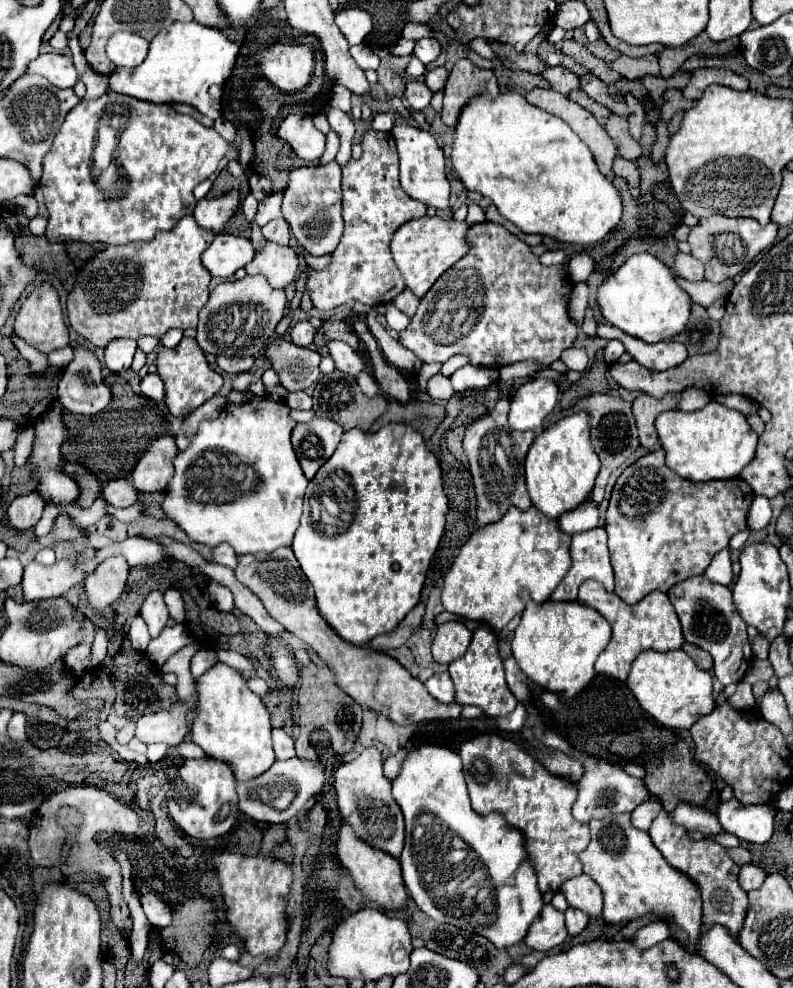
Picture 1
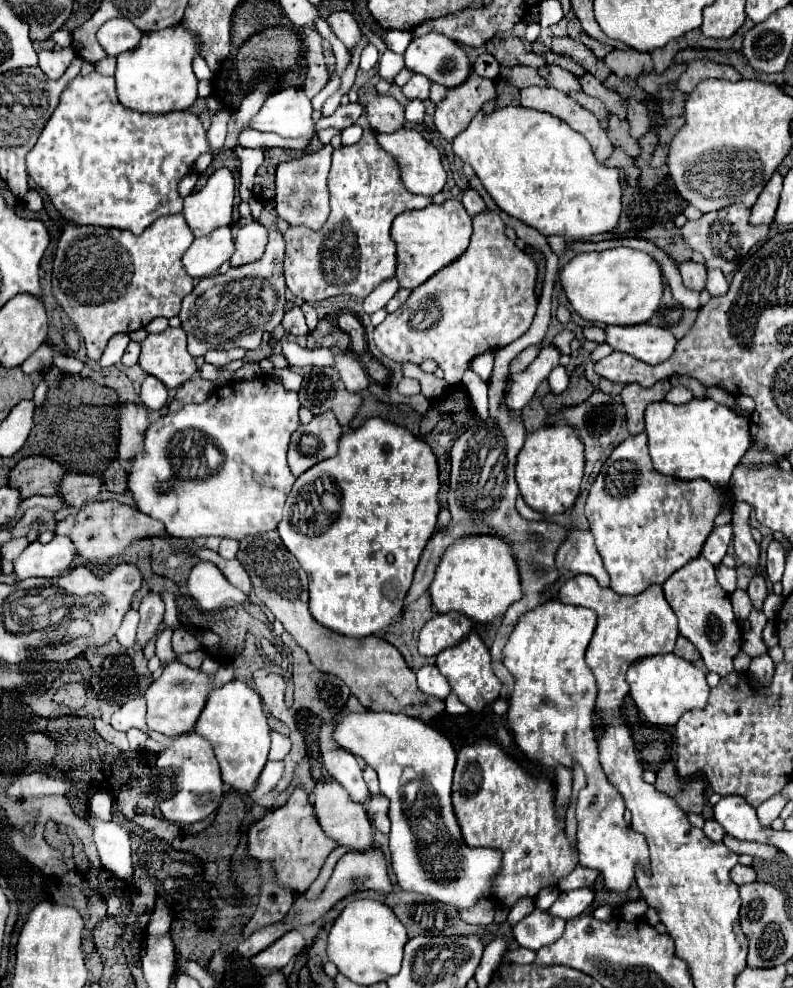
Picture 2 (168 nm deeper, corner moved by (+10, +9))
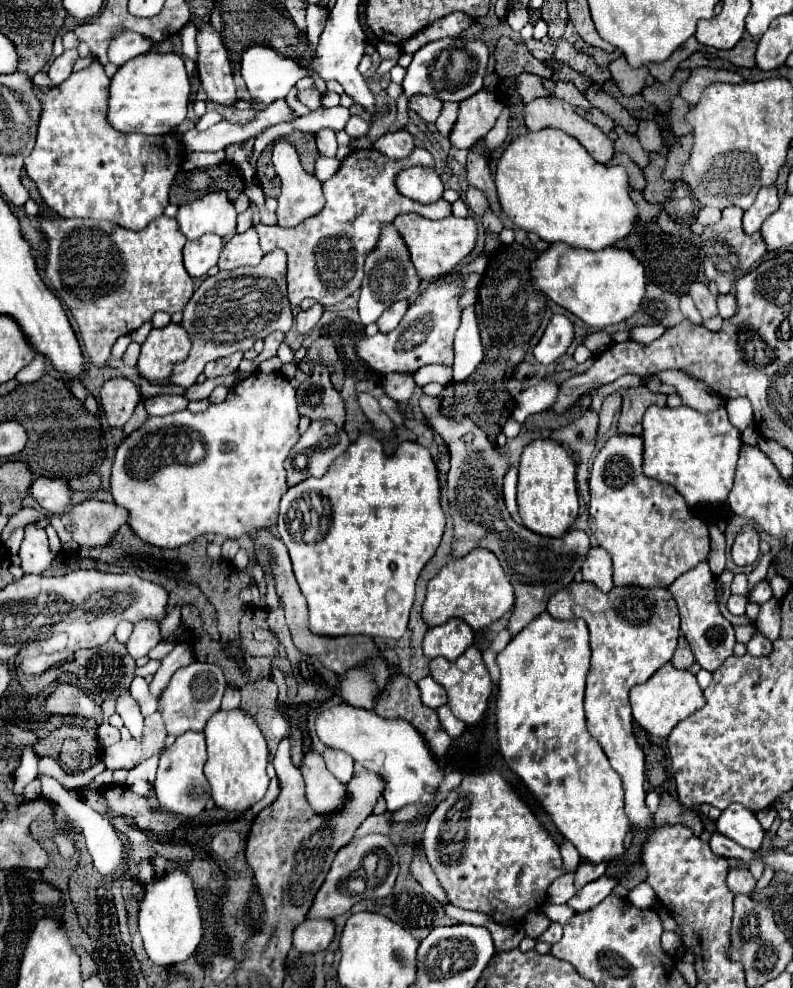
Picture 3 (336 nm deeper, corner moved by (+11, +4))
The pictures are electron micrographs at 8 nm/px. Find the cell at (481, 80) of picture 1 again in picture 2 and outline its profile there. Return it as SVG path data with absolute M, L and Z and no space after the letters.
M472 72L462 86L448 90L448 96L436 106L436 130L444 136L444 140L452 142L490 100L496 100L492 80L480 78L476 72Z

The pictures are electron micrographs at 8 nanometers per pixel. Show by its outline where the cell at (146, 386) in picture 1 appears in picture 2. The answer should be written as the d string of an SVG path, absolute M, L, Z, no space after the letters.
M148 376L142 384L140 400L148 410L162 410L168 400L168 388L154 376Z

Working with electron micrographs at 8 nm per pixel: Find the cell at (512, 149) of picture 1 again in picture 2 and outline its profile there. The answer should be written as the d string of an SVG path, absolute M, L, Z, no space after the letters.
M500 108L484 116L482 112L470 122L470 126L454 138L454 154L472 164L476 176L482 180L488 194L496 200L500 210L536 228L544 236L562 236L584 240L596 234L612 232L622 212L622 188L618 168L608 168L594 158L588 140L572 130L566 122L538 110L526 108Z

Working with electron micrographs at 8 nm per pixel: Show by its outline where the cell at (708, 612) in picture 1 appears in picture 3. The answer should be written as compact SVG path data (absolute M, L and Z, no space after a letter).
M703 561L697 567L693 567L689 573L677 577L671 583L669 593L673 595L673 599L679 607L681 631L683 631L687 643L691 645L691 651L693 651L697 663L711 673L717 671L723 665L723 661L733 655L733 647L737 641L735 641L733 625L719 611L717 581L715 581L715 575L709 571L709 563Z

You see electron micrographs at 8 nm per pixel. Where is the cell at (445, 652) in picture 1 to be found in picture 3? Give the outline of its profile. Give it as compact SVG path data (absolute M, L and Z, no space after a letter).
M449 619L443 625L429 627L423 639L423 653L429 659L445 657L449 661L463 655L463 651L473 643L473 629L463 619Z

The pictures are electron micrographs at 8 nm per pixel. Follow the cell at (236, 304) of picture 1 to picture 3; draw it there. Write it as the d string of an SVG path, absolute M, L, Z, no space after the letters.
M285 251L265 253L263 261L255 267L239 267L231 271L219 271L215 277L207 277L193 297L183 307L183 329L191 339L191 353L185 363L177 365L171 375L171 383L191 387L205 363L219 357L229 357L235 351L249 351L257 339L265 339L273 331L287 333L293 327L291 305L285 287Z

